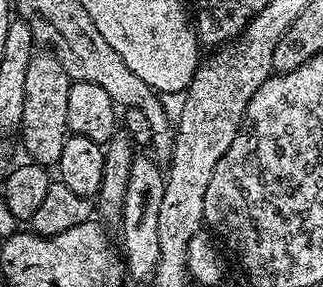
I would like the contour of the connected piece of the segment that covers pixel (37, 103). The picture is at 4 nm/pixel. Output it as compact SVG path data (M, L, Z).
M36 52L28 64L28 73L24 83L24 120L20 131L25 157L47 168L57 167L64 152L68 137L68 88L71 84L68 72L60 60L49 52Z

